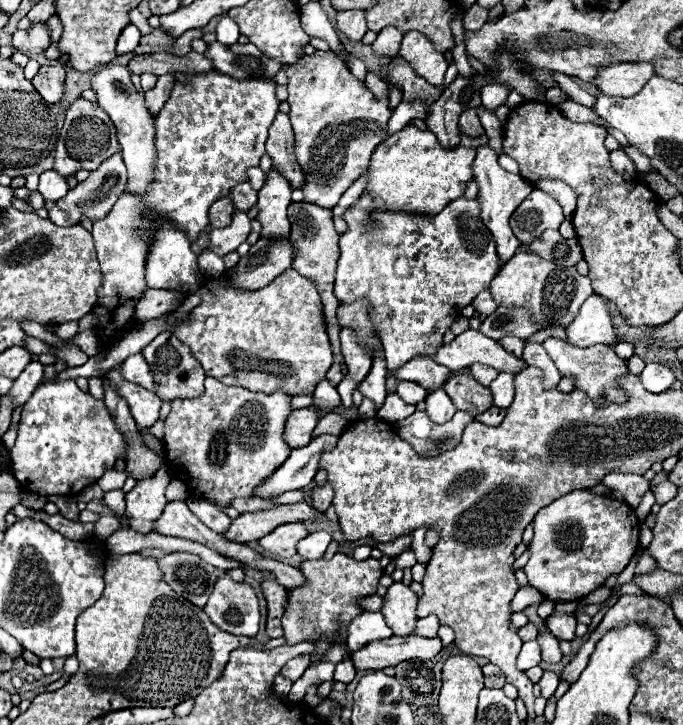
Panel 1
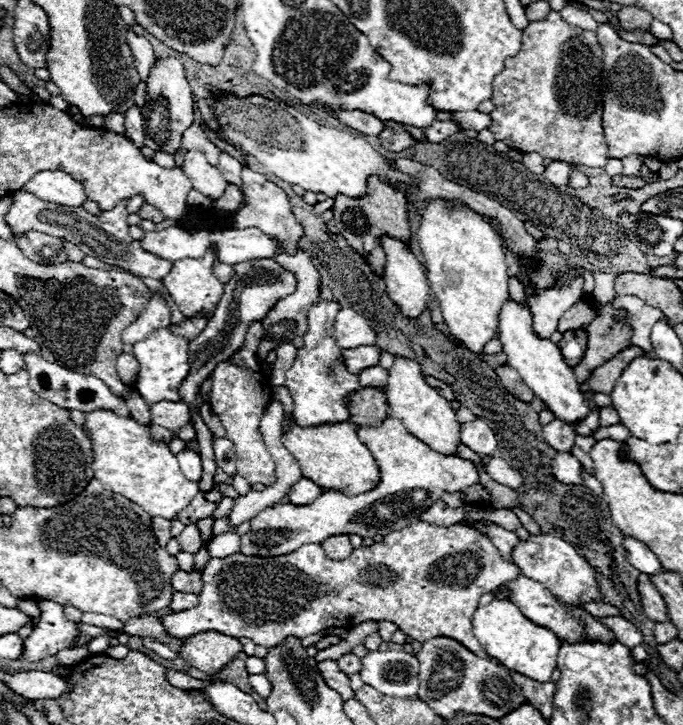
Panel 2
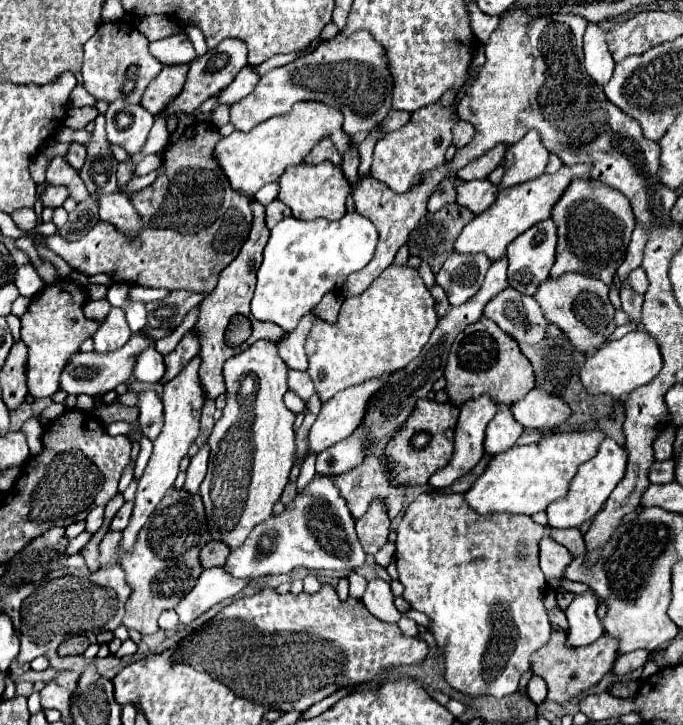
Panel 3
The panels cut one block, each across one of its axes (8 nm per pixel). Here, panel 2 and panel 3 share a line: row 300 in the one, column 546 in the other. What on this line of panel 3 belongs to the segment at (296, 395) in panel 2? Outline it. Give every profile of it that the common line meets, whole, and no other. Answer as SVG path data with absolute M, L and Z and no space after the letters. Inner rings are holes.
M506 288L496 300L486 304L484 316L494 320L516 342L538 344L546 336L548 320L544 318L542 308L532 296L514 288Z

